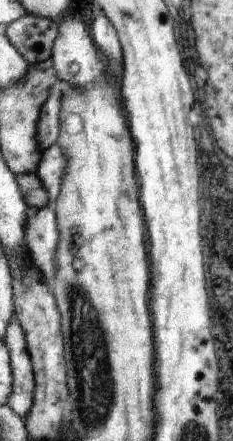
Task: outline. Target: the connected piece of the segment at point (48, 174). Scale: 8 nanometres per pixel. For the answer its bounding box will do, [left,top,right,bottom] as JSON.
[36,142,66,208]

